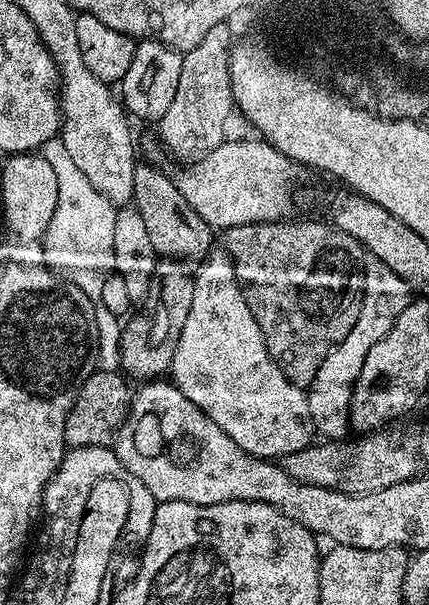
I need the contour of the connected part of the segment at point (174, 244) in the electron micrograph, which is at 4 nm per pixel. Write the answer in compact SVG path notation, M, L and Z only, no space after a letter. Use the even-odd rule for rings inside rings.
M135 163L132 194L133 207L138 209L140 218L144 218L148 238L152 241L152 250L158 253L159 257L173 258L179 262L205 261L215 247L215 233L210 224L204 222L204 218L200 218L196 210L192 210L188 198L180 194L177 183L171 177L169 180L160 169L153 168L150 164Z

